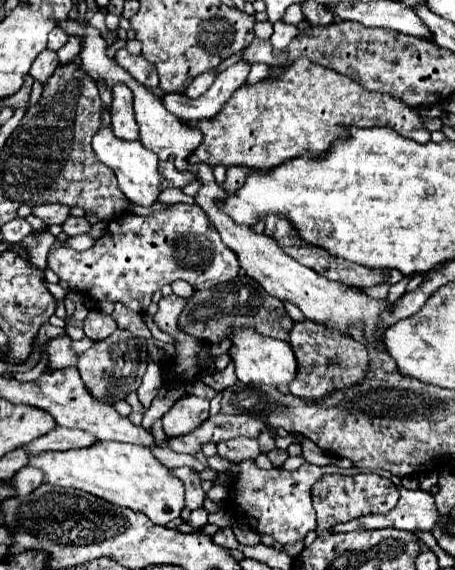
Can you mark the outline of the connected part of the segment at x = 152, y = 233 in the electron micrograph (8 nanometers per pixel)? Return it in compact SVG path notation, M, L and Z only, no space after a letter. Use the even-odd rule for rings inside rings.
M177 203L169 205L167 211L155 211L151 217L125 213L113 219L105 235L83 253L63 251L63 245L51 249L47 253L47 269L67 281L71 289L95 301L121 301L129 309L145 313L151 305L151 295L163 285L183 279L193 289L209 289L235 279L239 261L221 241L201 207Z

